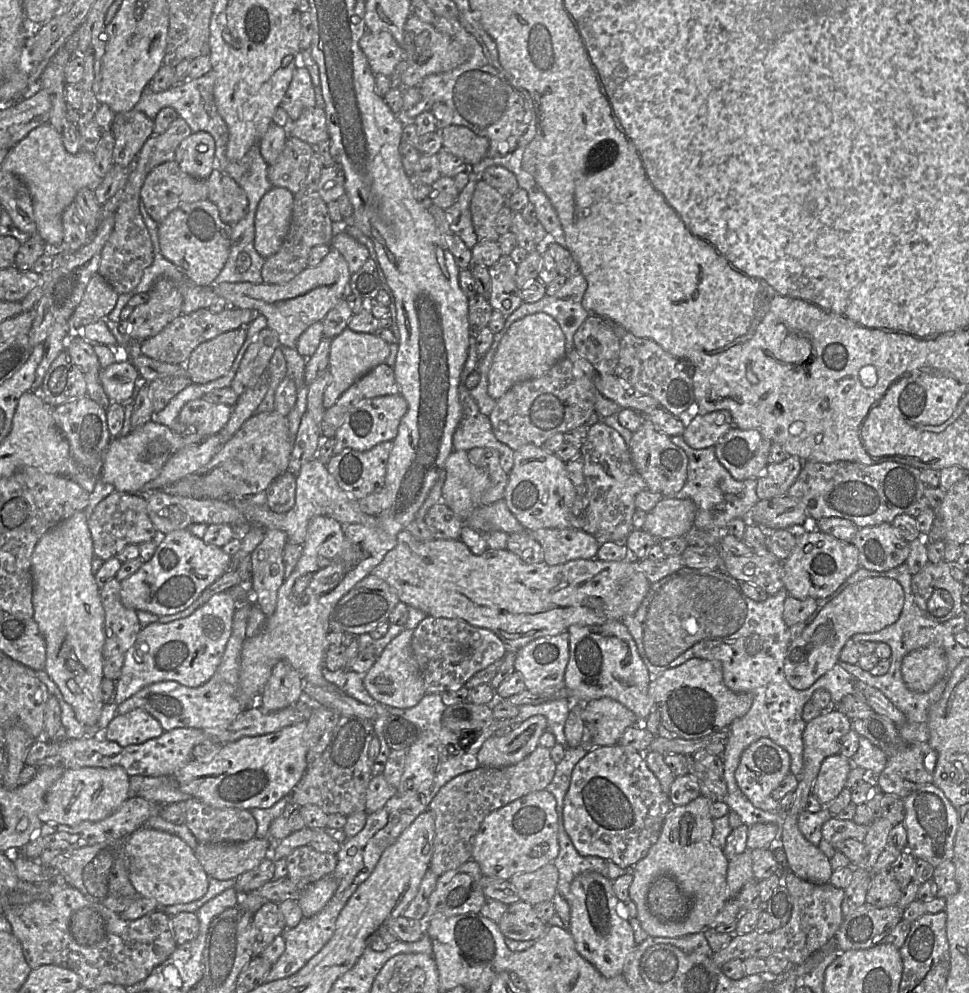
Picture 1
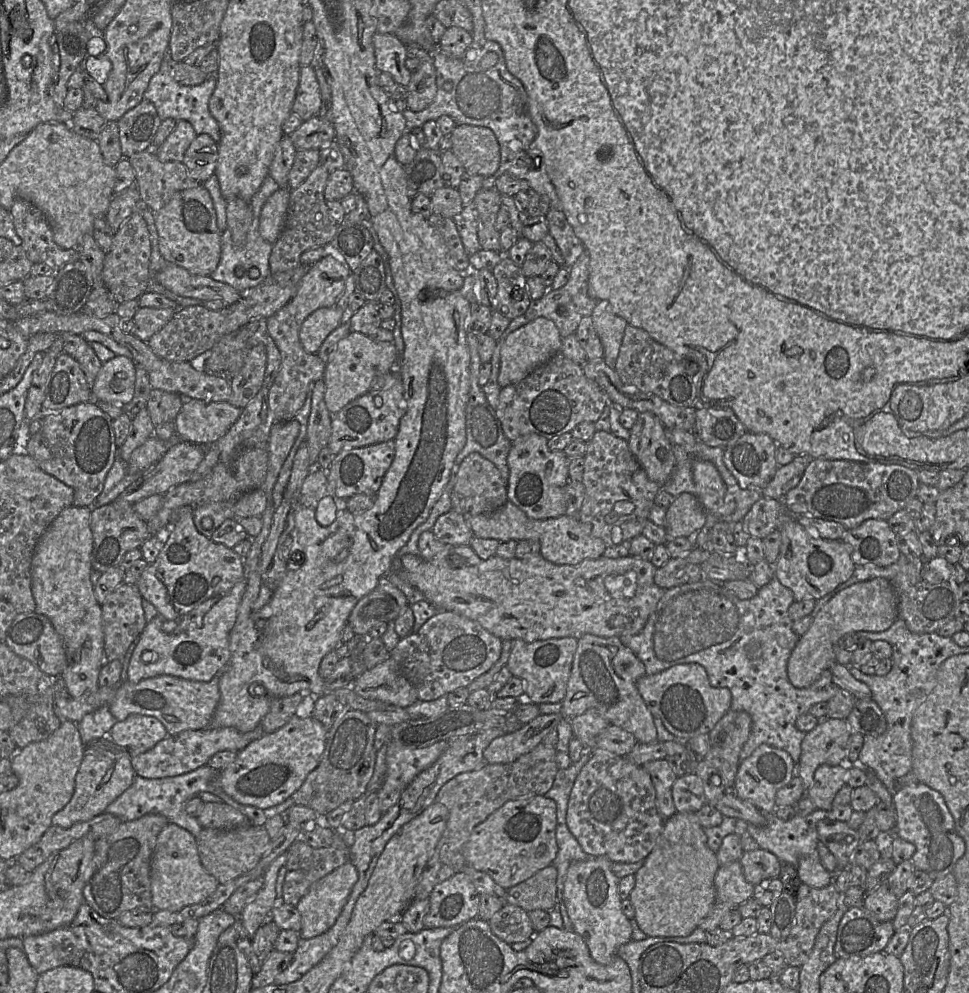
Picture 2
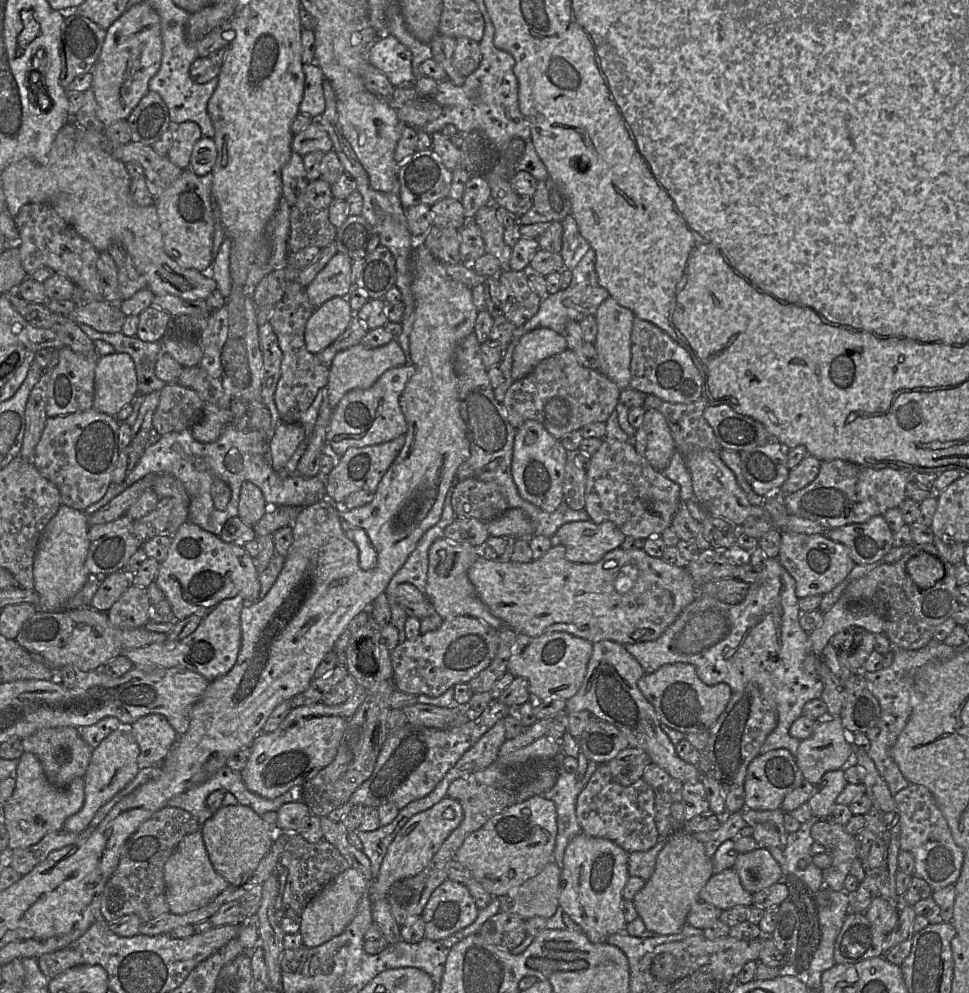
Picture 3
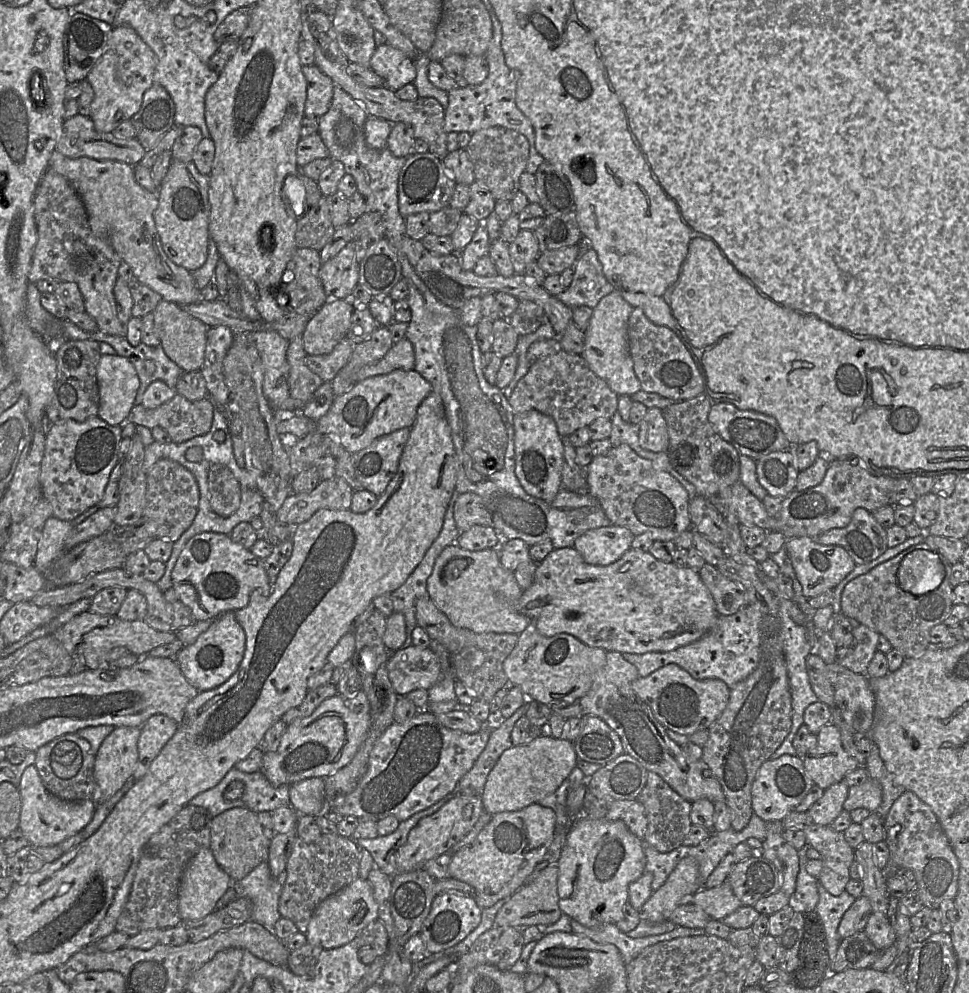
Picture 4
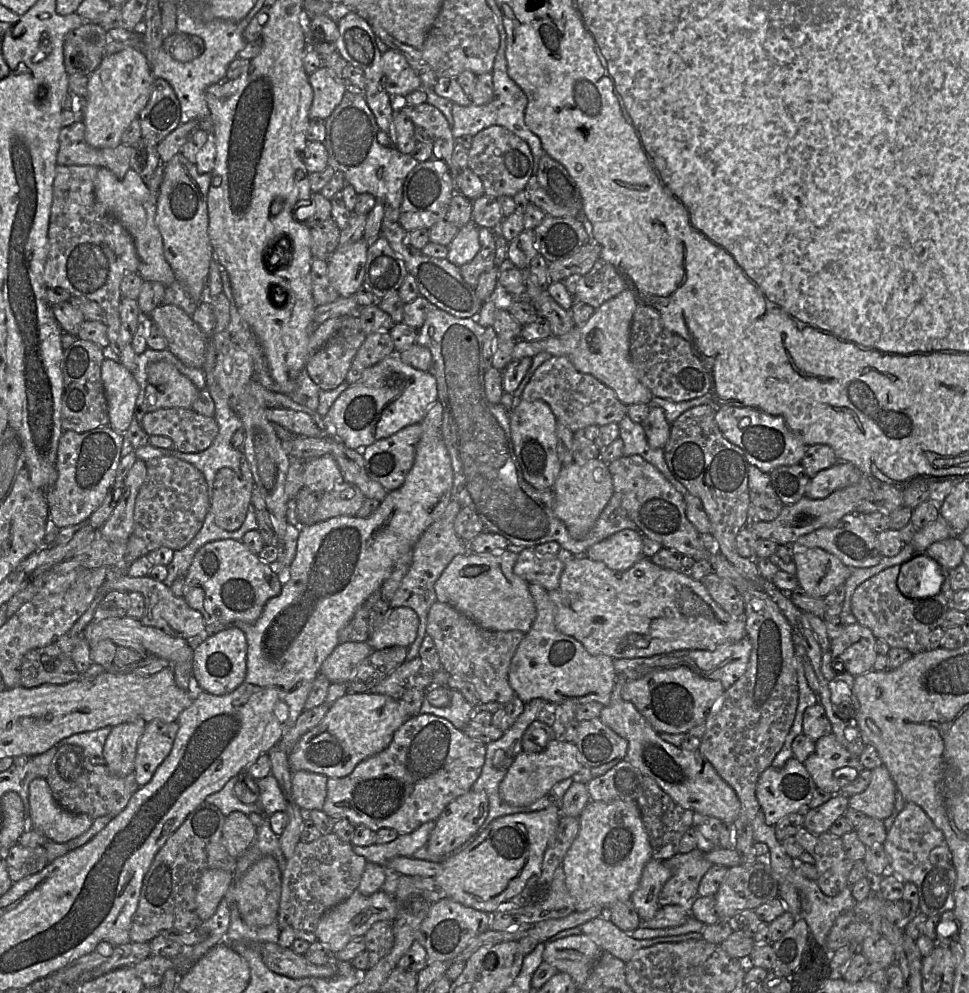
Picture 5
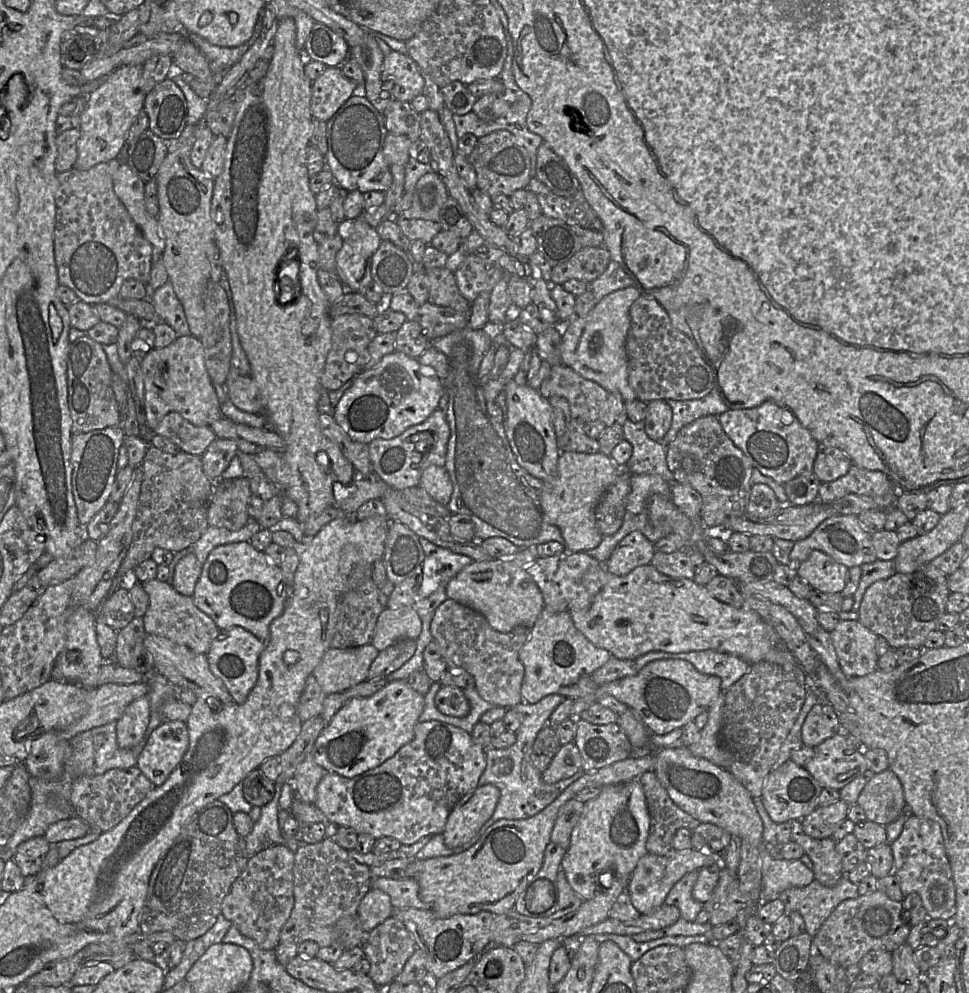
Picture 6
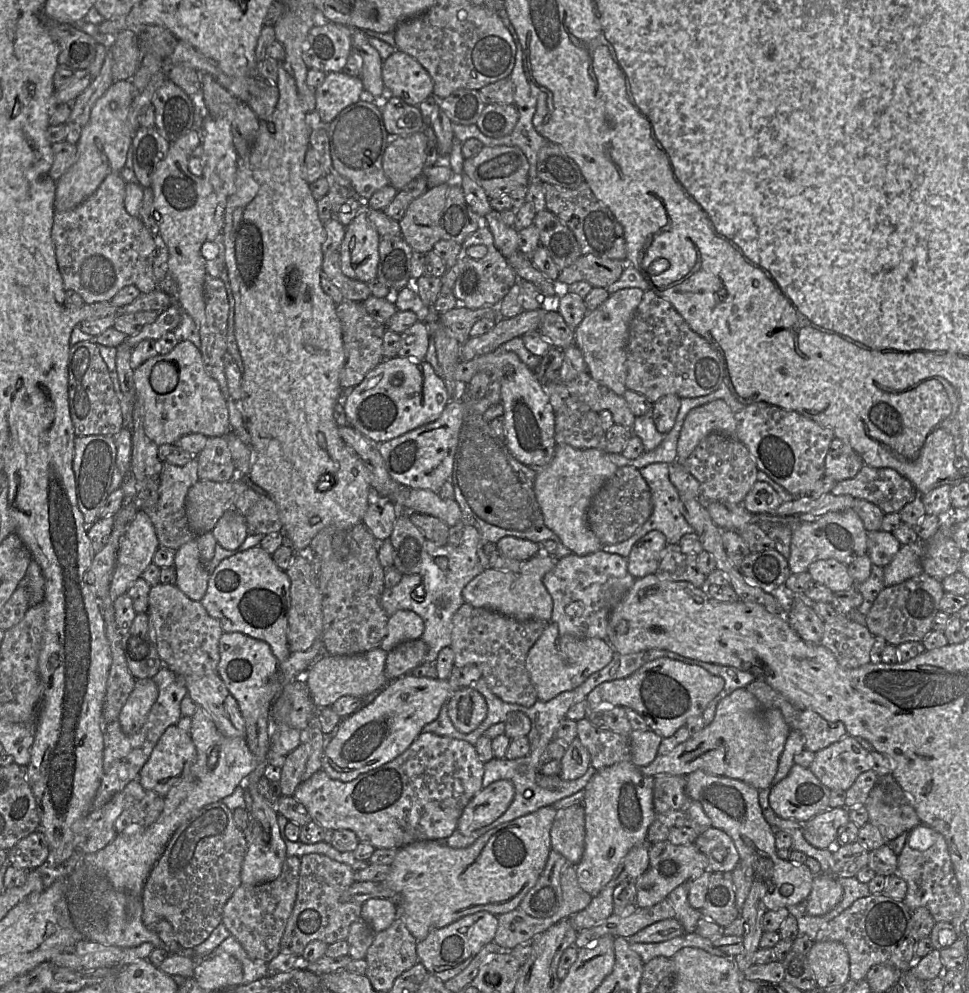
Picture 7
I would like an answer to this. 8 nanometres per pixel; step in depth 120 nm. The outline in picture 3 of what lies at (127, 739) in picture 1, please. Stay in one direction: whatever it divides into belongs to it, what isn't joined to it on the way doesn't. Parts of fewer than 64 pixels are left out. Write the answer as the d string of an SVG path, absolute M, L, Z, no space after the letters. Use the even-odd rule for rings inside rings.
M161 714L140 717L128 729L140 748L139 769L160 766L179 737Z

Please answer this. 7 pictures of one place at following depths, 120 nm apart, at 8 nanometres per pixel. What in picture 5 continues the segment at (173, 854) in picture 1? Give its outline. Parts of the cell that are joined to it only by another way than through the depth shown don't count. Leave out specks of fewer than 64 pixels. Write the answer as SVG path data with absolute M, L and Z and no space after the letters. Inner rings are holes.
M207 869L201 873L195 901L196 912L202 922L215 913L232 882L233 874L222 869Z

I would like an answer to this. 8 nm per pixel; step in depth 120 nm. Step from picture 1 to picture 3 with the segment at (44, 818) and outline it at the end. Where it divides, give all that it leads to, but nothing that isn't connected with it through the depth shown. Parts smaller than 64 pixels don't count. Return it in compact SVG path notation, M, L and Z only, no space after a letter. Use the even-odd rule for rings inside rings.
M128 727L120 728L102 740L99 746L93 749L89 766L83 777L84 804L77 813L65 820L62 829L73 833L84 832L96 812L135 778L139 771L139 753L140 748Z

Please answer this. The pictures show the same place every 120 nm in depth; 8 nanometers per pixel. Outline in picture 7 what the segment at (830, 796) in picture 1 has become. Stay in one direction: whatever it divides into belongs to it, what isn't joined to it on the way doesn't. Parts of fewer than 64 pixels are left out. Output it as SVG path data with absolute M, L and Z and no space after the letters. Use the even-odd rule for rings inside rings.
M846 807L828 808L803 823L804 838L816 848L832 849L837 846L839 828L849 821L849 809Z

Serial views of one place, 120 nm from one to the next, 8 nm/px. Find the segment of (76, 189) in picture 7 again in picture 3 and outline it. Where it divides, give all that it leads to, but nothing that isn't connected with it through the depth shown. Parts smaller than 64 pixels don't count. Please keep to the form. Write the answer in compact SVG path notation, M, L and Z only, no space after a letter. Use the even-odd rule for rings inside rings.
M147 3L127 8L106 29L101 52L90 71L91 88L97 103L96 116L105 127L128 119L141 98L149 91L148 83L160 68L162 51L160 17Z

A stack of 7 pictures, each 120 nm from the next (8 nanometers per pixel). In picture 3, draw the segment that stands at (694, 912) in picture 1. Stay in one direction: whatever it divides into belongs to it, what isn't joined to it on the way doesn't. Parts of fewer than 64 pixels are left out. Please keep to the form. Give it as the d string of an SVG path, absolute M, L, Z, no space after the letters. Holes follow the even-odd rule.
M679 830L664 840L653 875L634 896L633 904L645 925L656 935L679 933L686 924L686 917L698 902L699 893L713 875L712 859L705 853L702 842L693 834Z

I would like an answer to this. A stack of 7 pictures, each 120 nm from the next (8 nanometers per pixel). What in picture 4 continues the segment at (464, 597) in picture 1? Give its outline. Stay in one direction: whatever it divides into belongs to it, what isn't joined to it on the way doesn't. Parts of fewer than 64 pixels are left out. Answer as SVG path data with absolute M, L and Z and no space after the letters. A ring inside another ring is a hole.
M573 547L553 549L541 562L537 564L532 585L525 591L519 600L519 611L530 620L534 620L538 632L546 637L558 633L568 633L591 647L604 649L606 652L644 654L647 652L669 652L679 647L686 646L697 641L708 633L715 625L719 616L714 599L702 582L698 572L688 566L680 567L673 562L663 562L656 559L649 552L630 549L620 559L607 566L592 565L586 563L581 554Z

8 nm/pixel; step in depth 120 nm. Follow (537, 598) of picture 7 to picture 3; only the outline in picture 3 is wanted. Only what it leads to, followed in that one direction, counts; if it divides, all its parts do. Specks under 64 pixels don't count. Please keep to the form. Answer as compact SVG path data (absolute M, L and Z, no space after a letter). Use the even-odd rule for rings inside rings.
M445 538L437 539L429 549L426 596L443 620L456 616L471 616L499 631L507 626L490 612L468 577L469 568L479 557L482 557L481 546L451 542Z

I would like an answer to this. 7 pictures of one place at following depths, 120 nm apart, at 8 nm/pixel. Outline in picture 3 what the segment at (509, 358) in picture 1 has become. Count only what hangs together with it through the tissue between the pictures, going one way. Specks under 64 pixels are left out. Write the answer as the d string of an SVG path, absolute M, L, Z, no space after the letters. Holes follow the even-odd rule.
M537 328L524 334L514 349L512 378L527 376L539 362L566 349L565 337L552 329Z

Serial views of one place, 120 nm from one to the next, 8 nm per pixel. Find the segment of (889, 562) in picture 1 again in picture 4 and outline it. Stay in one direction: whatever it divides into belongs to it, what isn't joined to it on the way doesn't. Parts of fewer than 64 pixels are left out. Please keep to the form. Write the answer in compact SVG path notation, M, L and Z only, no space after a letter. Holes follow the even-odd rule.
M864 508L854 511L846 527L831 529L814 539L822 545L841 546L856 565L867 564L888 549L886 529Z

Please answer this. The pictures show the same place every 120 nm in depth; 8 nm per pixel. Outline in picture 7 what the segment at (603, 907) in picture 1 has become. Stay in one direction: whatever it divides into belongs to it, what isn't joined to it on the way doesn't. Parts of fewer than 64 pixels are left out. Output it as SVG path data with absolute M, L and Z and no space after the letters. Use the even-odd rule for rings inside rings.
M631 760L616 763L598 770L588 781L583 799L585 822L585 846L581 860L575 865L580 887L592 897L596 896L612 879L616 869L629 851L644 843L654 819L654 777L641 773Z

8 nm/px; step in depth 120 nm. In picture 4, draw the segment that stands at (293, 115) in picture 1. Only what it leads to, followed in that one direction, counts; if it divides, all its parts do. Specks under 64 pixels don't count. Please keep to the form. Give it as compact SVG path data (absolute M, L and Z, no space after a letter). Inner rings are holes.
M315 64L302 65L302 71L307 81L304 113L309 117L321 117L331 106L334 82Z

